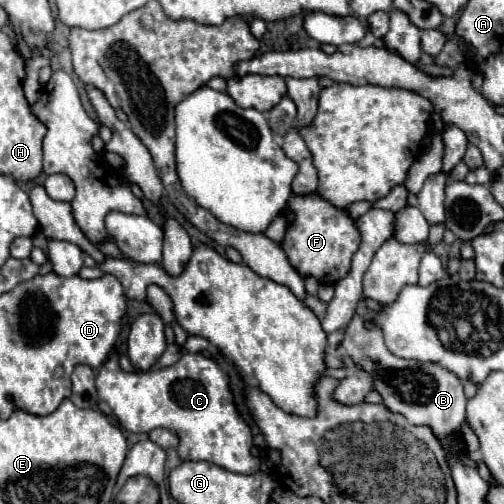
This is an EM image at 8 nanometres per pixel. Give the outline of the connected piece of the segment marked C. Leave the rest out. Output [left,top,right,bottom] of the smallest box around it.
[96,353,260,475]

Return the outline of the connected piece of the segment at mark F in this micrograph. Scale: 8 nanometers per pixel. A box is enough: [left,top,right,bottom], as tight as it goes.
[282,193,360,285]

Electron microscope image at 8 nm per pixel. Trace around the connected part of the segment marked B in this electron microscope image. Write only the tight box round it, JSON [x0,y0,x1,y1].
[342,315,466,447]

